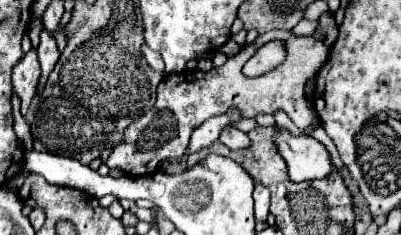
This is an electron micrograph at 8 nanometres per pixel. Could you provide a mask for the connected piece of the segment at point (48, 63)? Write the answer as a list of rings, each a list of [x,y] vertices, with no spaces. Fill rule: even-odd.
[[[43,29],[38,45],[38,60],[42,73],[42,75],[40,75],[40,81],[38,81],[38,91],[44,89],[44,85],[46,85],[46,81],[48,81],[48,75],[50,75],[50,71],[54,69],[58,57],[60,57],[60,51],[58,51],[58,47],[56,47],[54,37],[52,37],[52,34],[46,31],[46,29]]]

